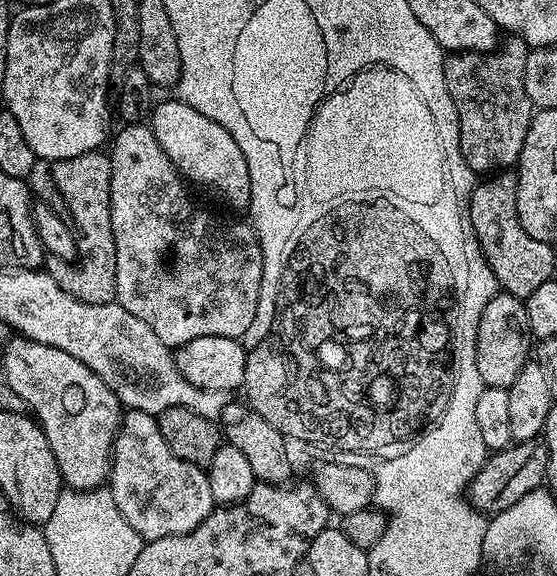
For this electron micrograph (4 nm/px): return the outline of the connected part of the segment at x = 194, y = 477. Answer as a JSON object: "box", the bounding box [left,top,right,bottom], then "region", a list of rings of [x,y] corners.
{"box":[108,409,216,541],"region":[[[135,409],[126,411],[120,421],[112,448],[108,485],[122,517],[144,541],[188,533],[216,505],[206,471],[178,458],[163,438],[156,417]]]}

